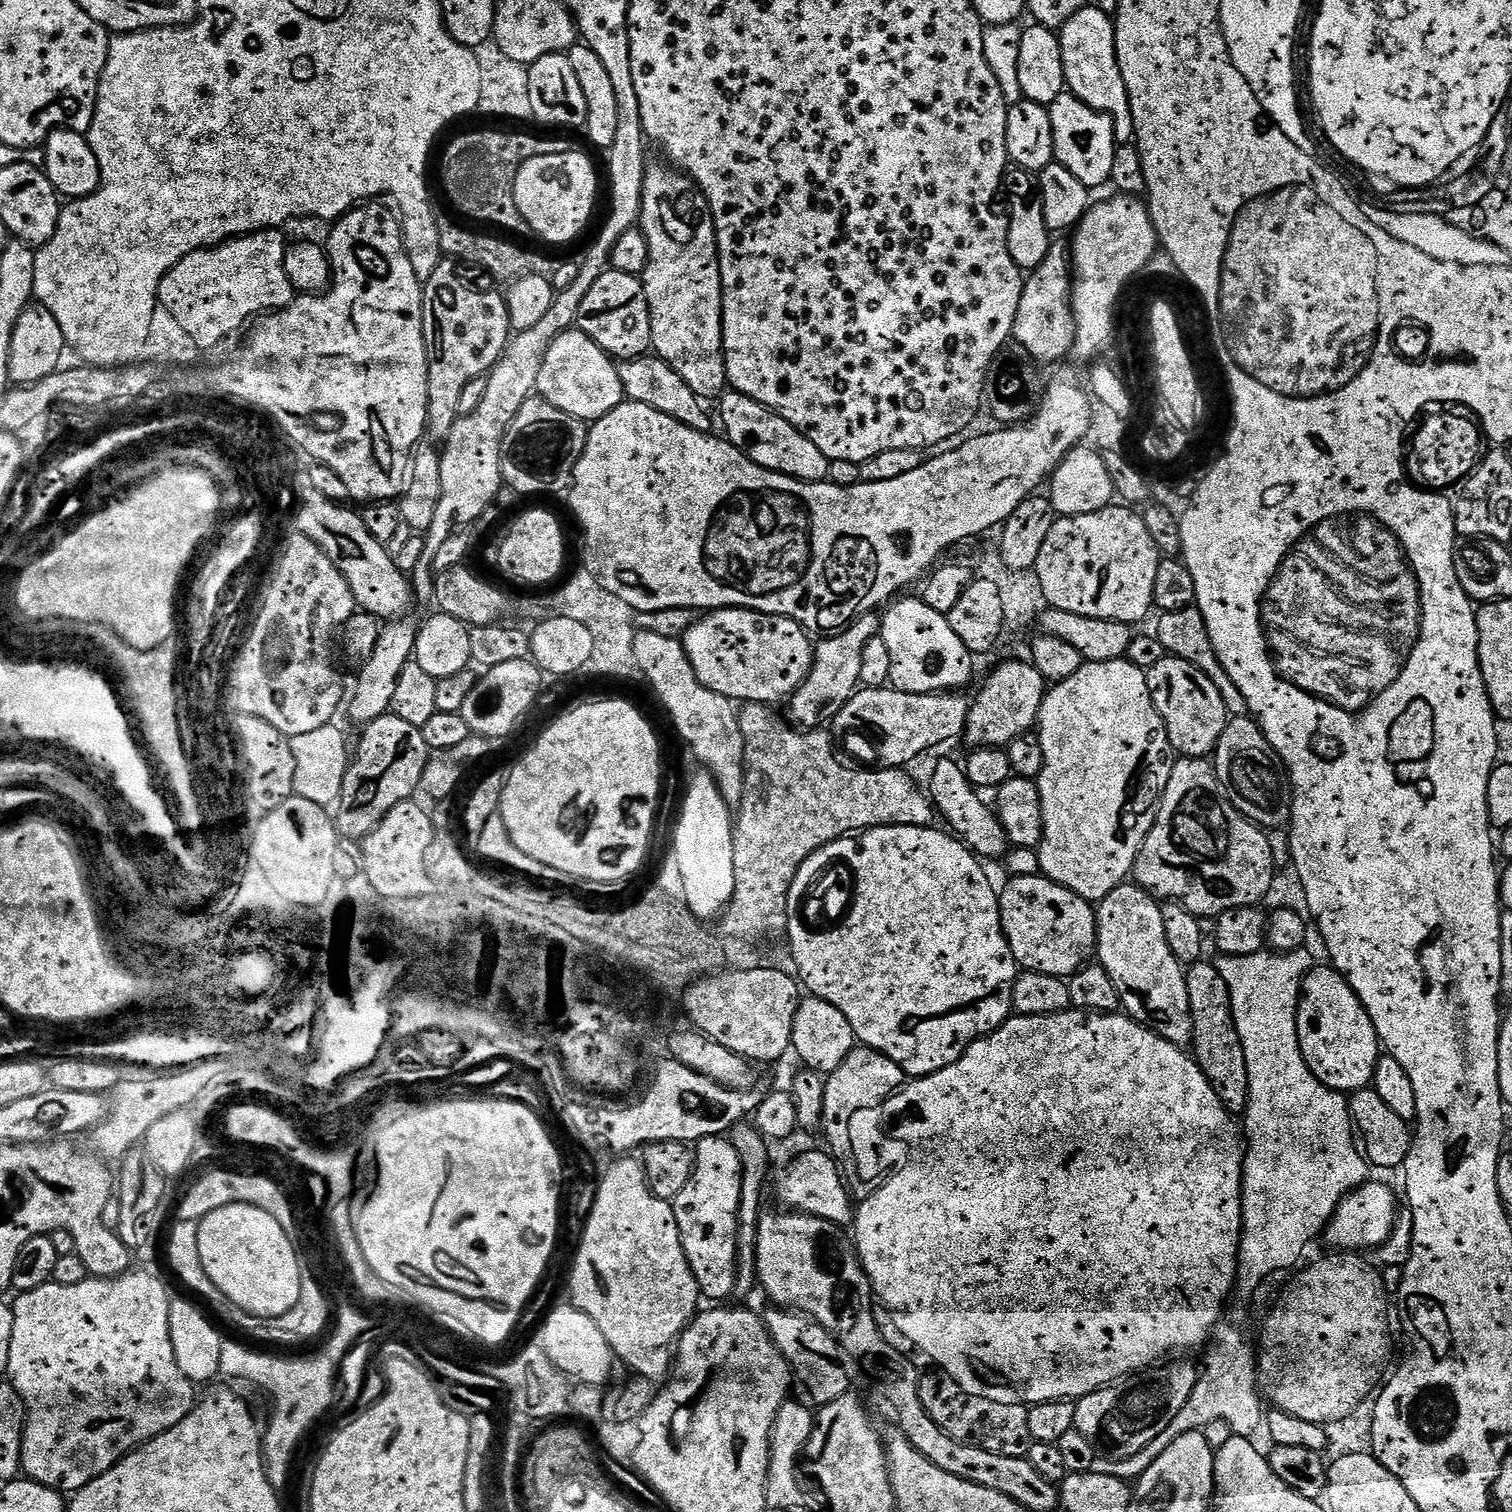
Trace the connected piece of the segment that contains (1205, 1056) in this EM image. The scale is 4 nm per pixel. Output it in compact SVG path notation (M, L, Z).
M1197 962L1187 969L1186 990L1190 994L1190 1014L1194 1022L1191 1047L1196 1048L1194 1059L1206 1074L1214 1094L1233 1114L1243 1113L1248 1106L1248 1075L1246 1074L1246 1054L1234 1026L1234 1014L1230 1002L1230 990L1226 978L1218 974L1215 963Z

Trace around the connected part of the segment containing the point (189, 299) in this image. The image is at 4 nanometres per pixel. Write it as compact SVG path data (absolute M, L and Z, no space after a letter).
M280 230L254 232L190 253L162 278L159 307L174 316L178 326L190 334L197 349L218 347L227 336L234 335L253 319L244 310L284 294L286 272L276 272L276 260L284 260L284 234Z

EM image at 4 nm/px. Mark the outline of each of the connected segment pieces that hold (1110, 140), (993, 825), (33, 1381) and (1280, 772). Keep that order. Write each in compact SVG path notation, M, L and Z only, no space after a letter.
M1065 94L1057 98L1048 108L1052 119L1054 134L1055 163L1066 166L1078 182L1085 184L1089 190L1096 190L1112 179L1114 170L1114 154L1118 147L1116 125L1111 116L1105 112L1096 112L1086 106L1077 96Z
M942 758L938 766L934 769L934 778L926 786L927 795L934 803L935 809L944 815L944 820L949 824L947 827L964 845L971 848L977 857L1000 856L1004 851L1009 851L1010 845L1004 827L1000 825L1000 818L995 811L983 800L981 793L968 780L968 775L964 772L959 763L948 758Z
M129 1270L123 1276L89 1278L78 1282L78 1286L62 1286L47 1283L29 1292L19 1293L16 1304L11 1305L14 1314L14 1334L10 1338L10 1362L7 1379L16 1387L16 1393L24 1400L26 1423L24 1426L24 1449L22 1450L22 1472L27 1479L47 1488L55 1488L64 1494L75 1494L85 1488L94 1478L106 1474L133 1448L138 1448L158 1434L178 1426L198 1403L198 1392L191 1380L178 1370L178 1358L174 1358L174 1342L170 1338L170 1306L172 1300L164 1284L148 1272Z
M1247 715L1237 716L1229 719L1228 725L1222 730L1220 740L1216 744L1214 753L1214 767L1216 777L1220 779L1220 784L1224 787L1225 793L1241 809L1247 820L1253 824L1259 824L1265 830L1280 828L1289 823L1292 819L1292 790L1289 781L1286 779L1286 769L1280 756L1272 748L1272 743L1264 737L1264 732L1255 719Z

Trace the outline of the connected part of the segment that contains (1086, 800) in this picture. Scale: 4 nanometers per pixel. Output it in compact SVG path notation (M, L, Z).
M1127 658L1107 660L1106 662L1086 662L1078 670L1078 674L1070 674L1070 678L1066 678L1060 684L1051 685L1045 691L1044 701L1040 707L1038 735L1042 742L1042 758L1044 759L1044 765L1038 777L1040 797L1042 798L1042 818L1044 819L1044 837L1038 849L1038 855L1040 855L1039 871L1055 884L1069 888L1071 892L1078 894L1083 900L1102 901L1106 898L1106 894L1113 892L1119 884L1125 883L1133 875L1140 848L1144 845L1144 840L1150 834L1156 821L1156 810L1160 807L1160 799L1166 790L1166 782L1170 782L1174 763L1174 749L1168 737L1168 731L1154 706L1152 695L1148 689L1147 671L1134 666Z

